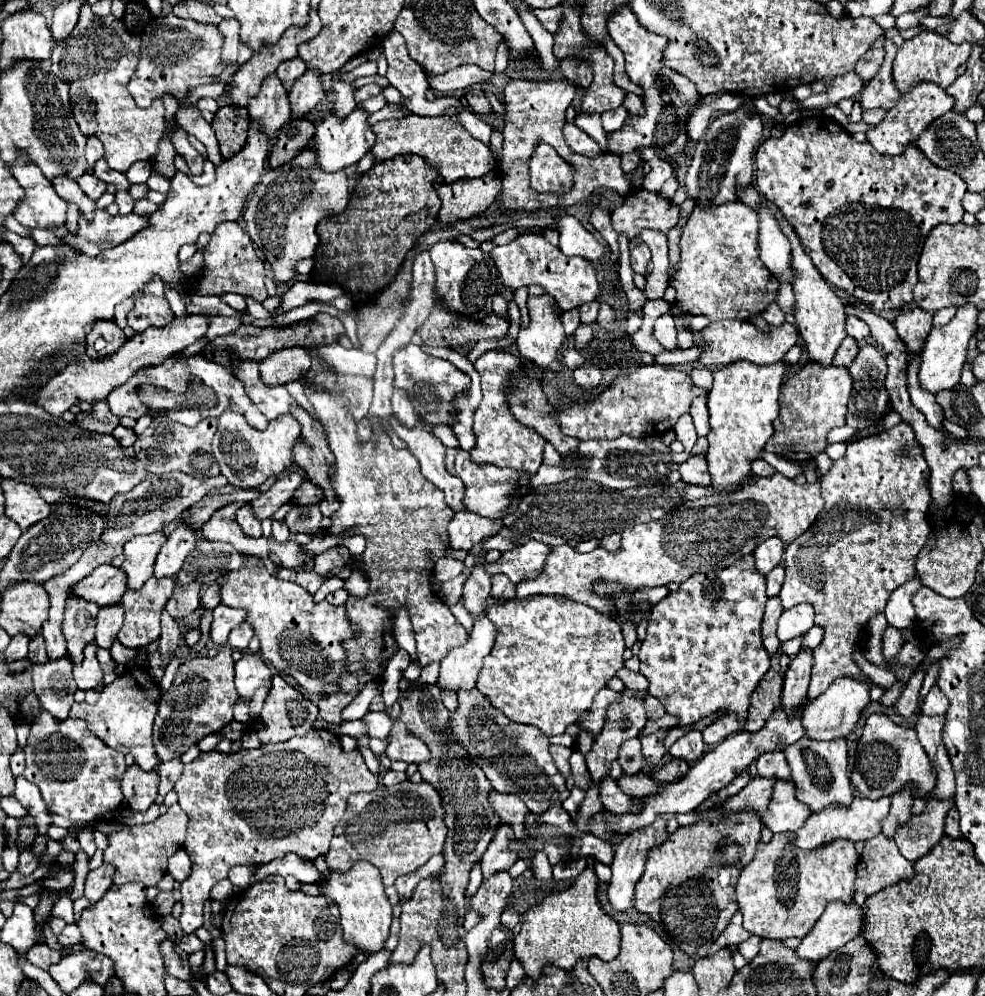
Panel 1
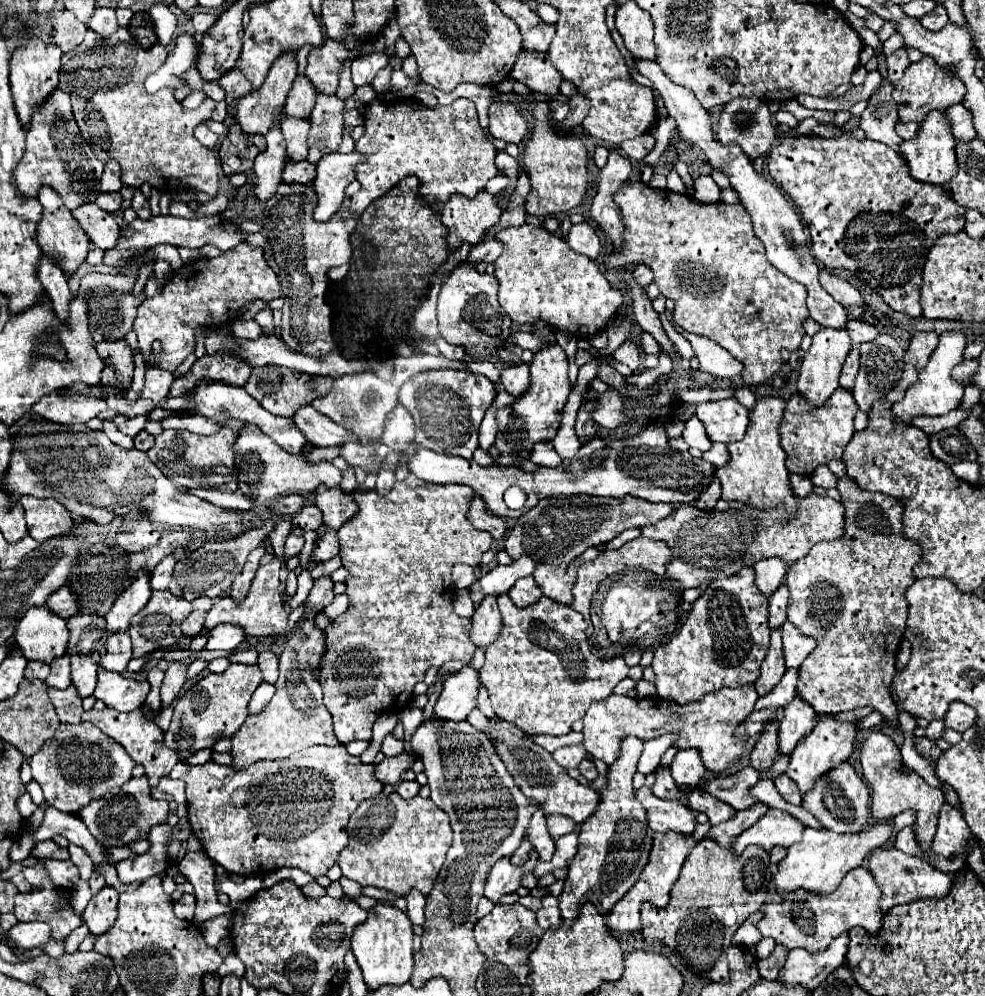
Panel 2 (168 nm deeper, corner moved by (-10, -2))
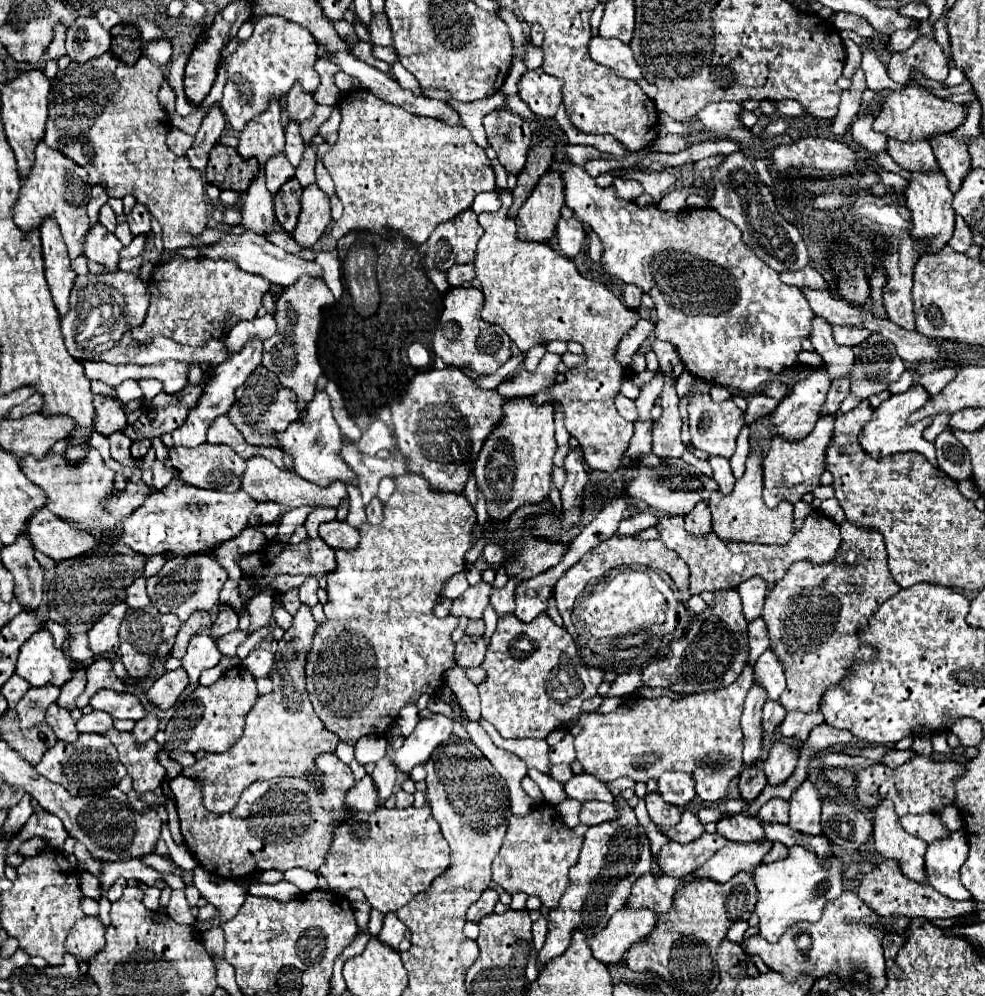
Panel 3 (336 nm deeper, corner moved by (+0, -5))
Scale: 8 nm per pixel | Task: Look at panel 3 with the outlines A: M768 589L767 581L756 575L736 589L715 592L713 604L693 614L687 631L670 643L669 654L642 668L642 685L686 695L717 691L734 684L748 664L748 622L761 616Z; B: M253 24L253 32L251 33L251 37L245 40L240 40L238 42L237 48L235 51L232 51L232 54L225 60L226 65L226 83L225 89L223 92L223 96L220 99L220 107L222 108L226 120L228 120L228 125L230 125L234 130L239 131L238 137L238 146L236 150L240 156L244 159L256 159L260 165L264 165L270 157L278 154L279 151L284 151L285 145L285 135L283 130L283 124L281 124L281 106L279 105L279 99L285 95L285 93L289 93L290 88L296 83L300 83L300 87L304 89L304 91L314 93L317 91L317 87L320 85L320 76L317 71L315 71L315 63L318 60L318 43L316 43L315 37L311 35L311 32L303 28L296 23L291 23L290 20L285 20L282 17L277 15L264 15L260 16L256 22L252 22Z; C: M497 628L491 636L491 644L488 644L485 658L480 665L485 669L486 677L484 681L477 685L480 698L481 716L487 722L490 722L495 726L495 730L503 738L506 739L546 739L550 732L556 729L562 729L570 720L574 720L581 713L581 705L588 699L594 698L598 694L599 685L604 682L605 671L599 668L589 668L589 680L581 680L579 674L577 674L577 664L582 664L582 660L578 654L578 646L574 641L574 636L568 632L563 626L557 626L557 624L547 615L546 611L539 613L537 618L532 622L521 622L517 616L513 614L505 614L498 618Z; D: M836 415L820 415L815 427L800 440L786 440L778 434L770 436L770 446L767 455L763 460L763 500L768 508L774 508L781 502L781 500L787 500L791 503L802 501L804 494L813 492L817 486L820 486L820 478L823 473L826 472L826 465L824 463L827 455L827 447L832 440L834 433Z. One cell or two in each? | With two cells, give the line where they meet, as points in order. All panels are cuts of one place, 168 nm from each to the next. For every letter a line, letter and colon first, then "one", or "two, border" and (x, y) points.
A: two, border (736, 588), (741, 601), (742, 614), (747, 622)
B: two, border (278, 99), (273, 98), (264, 110), (252, 118), (239, 131)
C: one
D: one

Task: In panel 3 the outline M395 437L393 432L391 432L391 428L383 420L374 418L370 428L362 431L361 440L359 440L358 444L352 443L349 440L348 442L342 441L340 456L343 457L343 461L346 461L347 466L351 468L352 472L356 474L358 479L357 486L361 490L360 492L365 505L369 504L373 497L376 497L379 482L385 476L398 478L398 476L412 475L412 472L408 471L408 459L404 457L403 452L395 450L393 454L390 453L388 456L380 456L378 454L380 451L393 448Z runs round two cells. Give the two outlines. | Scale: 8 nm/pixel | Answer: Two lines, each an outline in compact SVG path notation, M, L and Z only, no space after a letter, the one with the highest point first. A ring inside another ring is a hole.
M374 418L370 428L362 431L361 440L356 444L357 449L364 455L378 455L380 451L393 448L395 437L383 420Z
M348 440L348 442L342 441L340 456L356 474L357 486L361 490L365 505L369 504L373 497L376 497L379 482L385 476L398 478L398 476L412 475L412 472L408 471L408 459L399 450L395 450L388 456L364 455L358 451L355 443Z

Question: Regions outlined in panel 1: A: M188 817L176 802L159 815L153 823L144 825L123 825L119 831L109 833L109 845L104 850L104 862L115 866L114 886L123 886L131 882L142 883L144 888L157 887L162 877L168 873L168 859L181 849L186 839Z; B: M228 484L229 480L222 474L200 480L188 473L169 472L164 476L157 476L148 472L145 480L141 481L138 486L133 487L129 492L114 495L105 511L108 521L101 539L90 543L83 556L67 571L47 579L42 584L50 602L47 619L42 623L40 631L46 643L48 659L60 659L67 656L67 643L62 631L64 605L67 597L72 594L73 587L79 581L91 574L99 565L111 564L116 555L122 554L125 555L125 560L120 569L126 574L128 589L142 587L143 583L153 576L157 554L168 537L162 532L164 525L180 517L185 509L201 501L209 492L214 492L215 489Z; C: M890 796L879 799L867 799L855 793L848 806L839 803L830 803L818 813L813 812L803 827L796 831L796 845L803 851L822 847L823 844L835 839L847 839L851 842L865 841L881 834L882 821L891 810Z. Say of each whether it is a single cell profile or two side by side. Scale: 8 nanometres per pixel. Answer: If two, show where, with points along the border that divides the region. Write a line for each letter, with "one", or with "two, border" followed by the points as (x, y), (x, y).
A: one
B: two, border (161, 531), (156, 530), (148, 534), (132, 536), (122, 546), (122, 553)
C: one

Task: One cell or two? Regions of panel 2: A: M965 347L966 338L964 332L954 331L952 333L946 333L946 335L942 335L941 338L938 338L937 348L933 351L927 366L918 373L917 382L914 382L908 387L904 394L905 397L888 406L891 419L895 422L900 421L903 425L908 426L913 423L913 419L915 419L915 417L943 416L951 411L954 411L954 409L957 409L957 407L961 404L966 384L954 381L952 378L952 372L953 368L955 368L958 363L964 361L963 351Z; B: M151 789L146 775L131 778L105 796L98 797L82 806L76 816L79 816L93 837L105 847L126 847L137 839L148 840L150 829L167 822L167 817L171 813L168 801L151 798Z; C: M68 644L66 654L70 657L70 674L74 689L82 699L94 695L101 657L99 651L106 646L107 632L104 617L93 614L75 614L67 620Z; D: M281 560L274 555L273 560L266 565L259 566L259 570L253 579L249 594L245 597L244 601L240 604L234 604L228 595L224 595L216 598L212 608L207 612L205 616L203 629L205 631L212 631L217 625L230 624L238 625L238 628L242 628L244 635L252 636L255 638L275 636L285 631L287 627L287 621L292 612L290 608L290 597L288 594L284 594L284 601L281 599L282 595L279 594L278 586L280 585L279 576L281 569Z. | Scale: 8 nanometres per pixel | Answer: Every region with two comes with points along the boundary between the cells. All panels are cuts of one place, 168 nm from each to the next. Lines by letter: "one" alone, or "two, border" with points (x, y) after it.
A: one
B: one
C: one
D: one

